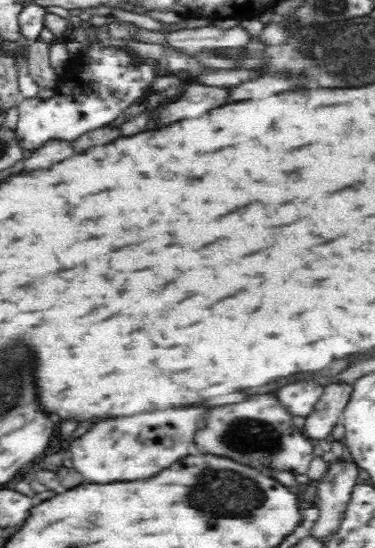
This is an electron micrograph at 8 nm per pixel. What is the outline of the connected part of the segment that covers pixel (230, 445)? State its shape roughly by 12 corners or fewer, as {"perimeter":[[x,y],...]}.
{"perimeter":[[275,392],[211,410],[201,454],[306,474],[313,446]]}

